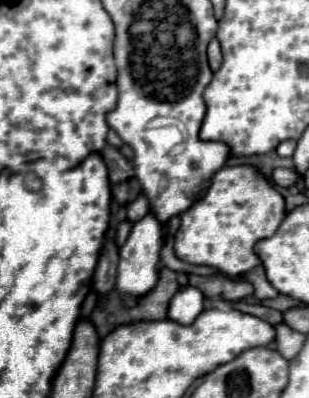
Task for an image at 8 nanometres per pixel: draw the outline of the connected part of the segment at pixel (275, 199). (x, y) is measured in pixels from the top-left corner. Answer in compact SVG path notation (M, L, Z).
M223 167L215 173L209 191L181 215L181 227L175 235L175 253L181 261L215 267L231 279L241 277L261 265L253 247L259 239L271 237L285 215L283 195L257 167Z

